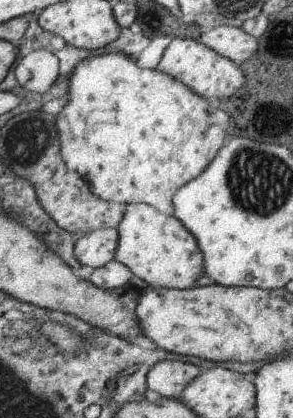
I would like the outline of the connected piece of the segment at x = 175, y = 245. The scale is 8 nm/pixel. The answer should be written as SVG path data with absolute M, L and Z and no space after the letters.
M130 203L124 205L123 217L115 229L118 231L118 240L114 260L125 265L133 276L145 282L147 289L188 290L198 286L197 279L204 275L204 259L195 238L177 218L166 216L145 204Z

